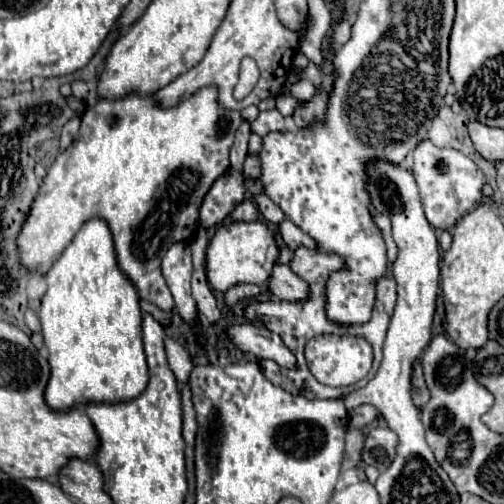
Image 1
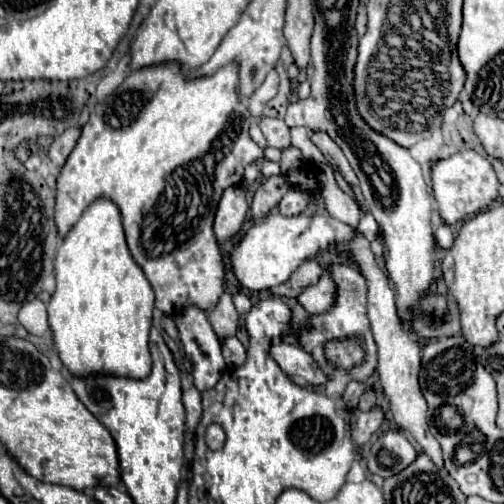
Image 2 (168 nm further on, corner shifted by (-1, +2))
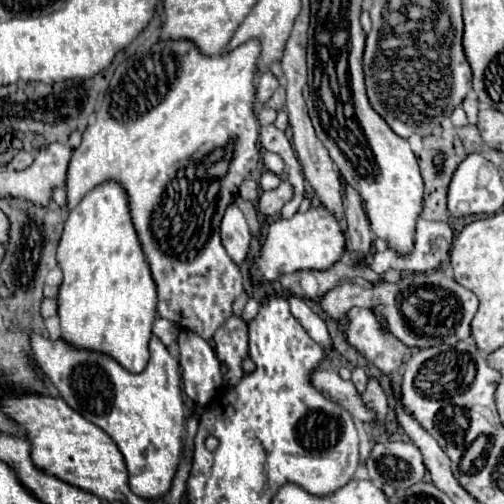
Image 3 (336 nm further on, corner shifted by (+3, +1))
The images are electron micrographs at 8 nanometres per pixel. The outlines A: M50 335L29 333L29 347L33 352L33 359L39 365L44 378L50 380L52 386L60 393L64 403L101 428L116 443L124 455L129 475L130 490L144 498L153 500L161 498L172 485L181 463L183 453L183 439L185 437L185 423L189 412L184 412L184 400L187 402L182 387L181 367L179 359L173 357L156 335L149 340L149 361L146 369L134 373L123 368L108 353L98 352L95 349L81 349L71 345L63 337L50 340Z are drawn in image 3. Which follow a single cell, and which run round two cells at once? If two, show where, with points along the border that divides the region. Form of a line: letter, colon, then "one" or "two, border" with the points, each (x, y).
A: one

